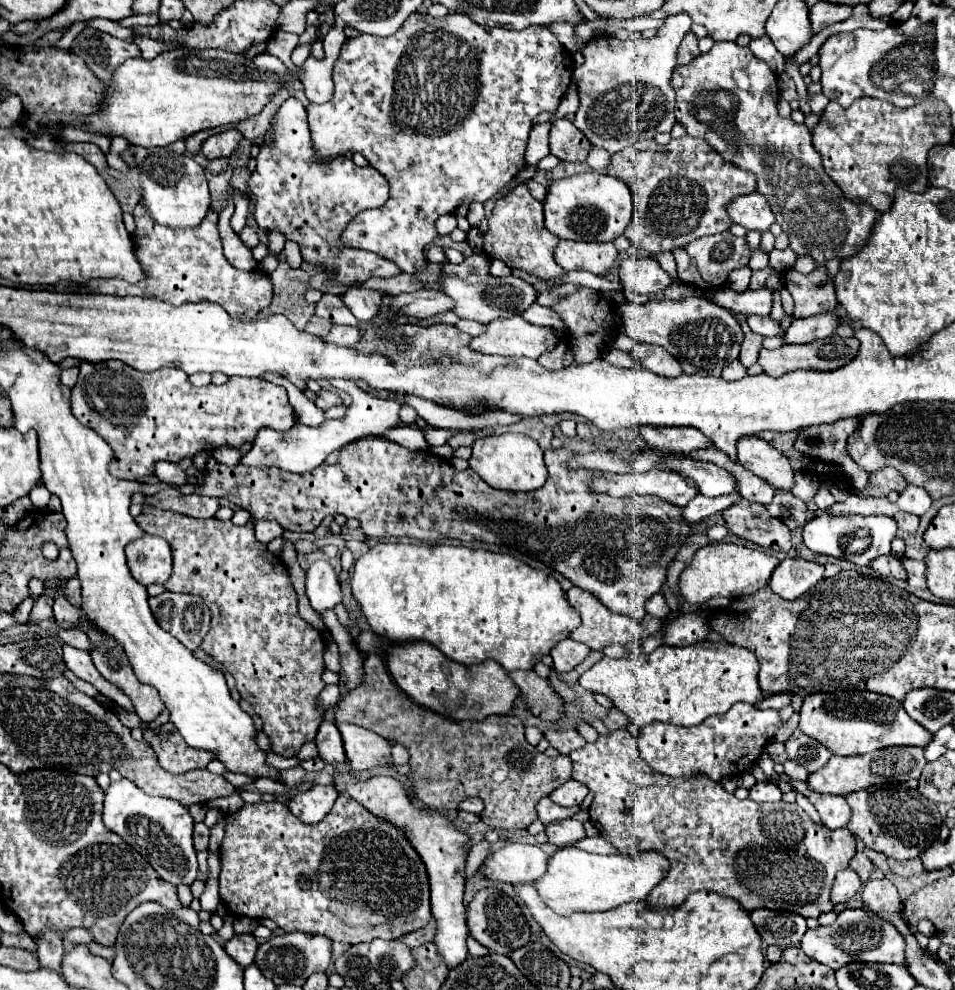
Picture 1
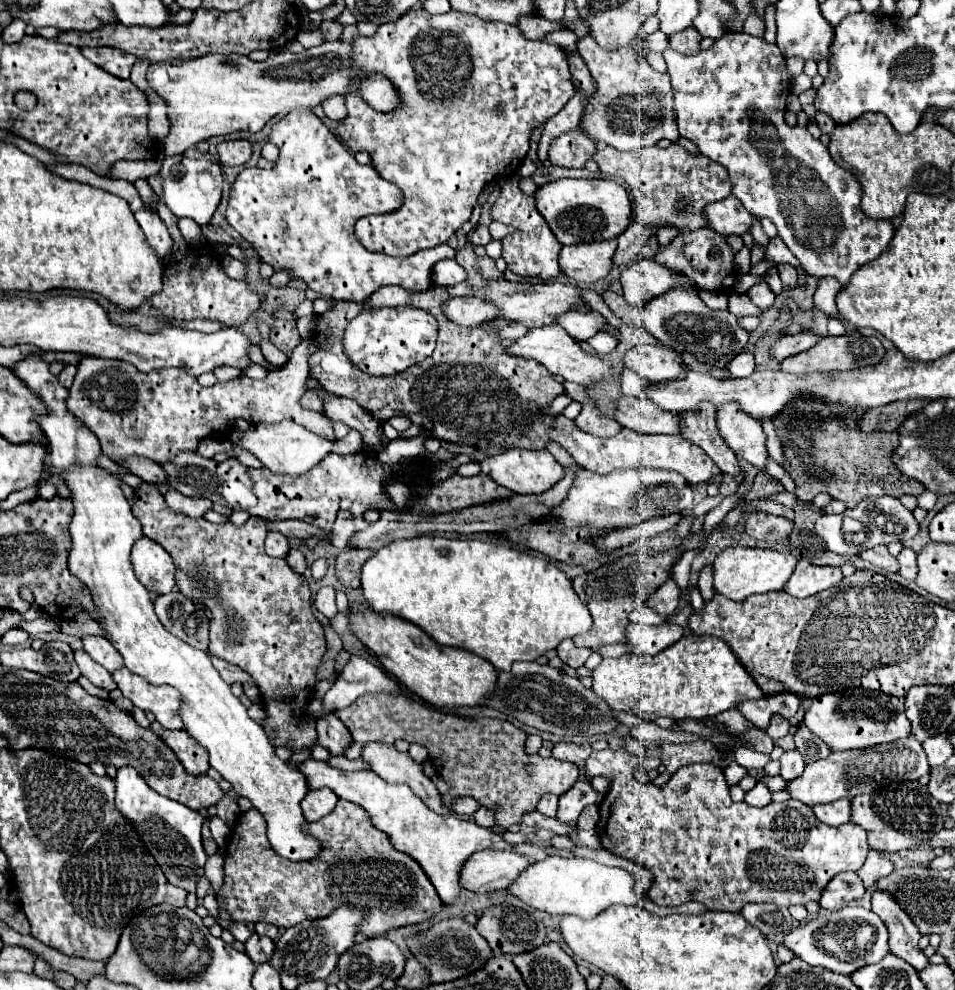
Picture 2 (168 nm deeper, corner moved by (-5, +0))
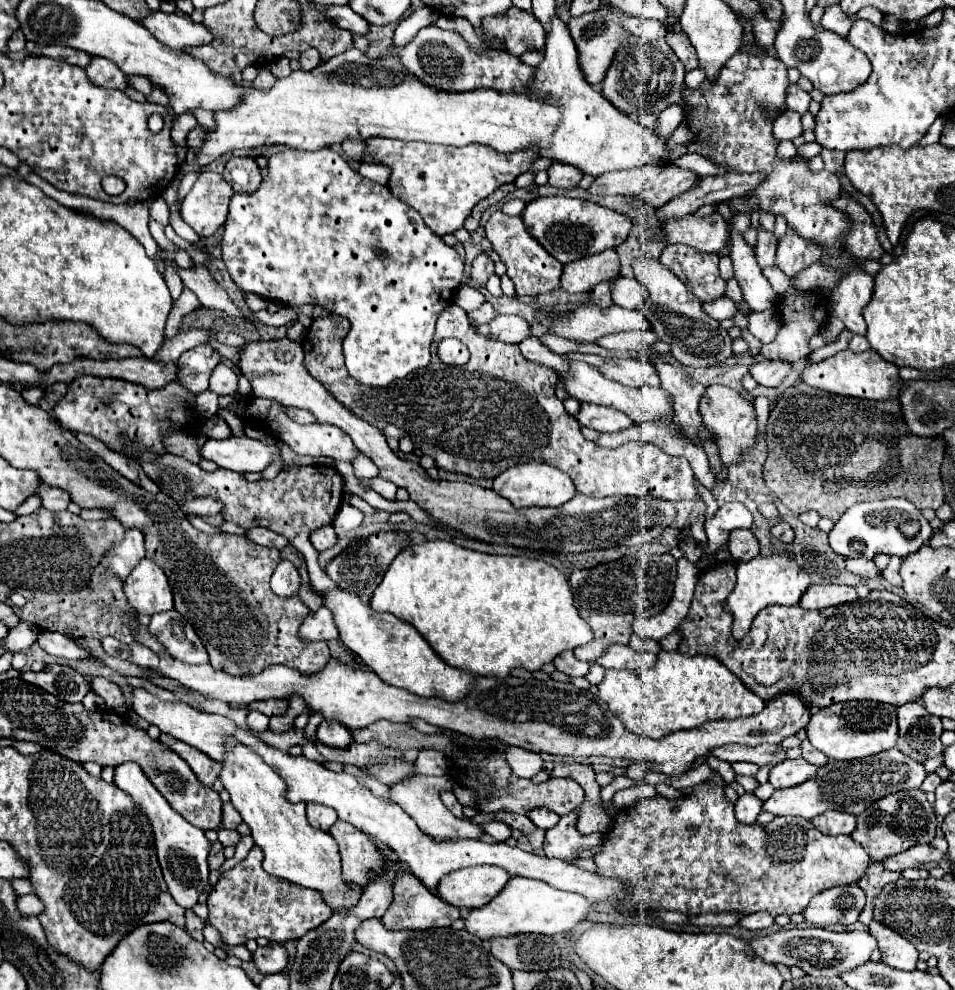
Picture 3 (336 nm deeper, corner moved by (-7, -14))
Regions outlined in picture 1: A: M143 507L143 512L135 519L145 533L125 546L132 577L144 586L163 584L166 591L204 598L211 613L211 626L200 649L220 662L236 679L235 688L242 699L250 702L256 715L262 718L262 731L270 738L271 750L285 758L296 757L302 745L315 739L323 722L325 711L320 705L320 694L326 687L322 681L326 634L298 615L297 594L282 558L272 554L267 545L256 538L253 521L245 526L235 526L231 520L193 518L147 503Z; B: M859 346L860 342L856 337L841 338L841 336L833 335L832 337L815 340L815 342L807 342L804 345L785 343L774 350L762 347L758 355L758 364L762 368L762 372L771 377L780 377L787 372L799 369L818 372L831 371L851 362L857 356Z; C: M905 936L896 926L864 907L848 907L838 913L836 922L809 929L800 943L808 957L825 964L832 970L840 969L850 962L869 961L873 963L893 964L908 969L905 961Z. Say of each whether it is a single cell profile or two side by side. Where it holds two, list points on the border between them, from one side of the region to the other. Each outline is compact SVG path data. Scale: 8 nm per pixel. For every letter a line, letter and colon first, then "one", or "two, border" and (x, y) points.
A: two, border (144, 533), (160, 535), (171, 549), (172, 570), (164, 584)
B: one
C: one

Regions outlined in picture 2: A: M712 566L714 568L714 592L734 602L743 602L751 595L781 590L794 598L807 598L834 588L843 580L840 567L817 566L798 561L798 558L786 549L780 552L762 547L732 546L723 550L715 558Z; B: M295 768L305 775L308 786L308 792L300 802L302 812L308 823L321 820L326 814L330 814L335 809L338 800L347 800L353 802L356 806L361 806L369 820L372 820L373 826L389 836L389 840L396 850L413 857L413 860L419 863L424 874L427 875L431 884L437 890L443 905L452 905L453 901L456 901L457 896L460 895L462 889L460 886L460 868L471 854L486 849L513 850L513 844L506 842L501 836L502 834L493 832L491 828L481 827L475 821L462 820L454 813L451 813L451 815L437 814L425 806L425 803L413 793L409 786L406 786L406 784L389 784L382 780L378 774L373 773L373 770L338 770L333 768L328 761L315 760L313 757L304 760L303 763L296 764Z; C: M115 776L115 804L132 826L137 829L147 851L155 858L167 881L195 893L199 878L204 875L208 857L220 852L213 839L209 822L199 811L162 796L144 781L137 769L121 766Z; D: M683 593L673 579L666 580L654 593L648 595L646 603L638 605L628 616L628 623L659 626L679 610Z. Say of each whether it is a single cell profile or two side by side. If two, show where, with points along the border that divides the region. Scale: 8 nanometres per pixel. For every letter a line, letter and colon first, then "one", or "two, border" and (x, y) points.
A: two, border (798, 561), (784, 584), (784, 589)
B: two, border (308, 789), (326, 786), (340, 799)
C: two, border (205, 820), (201, 827), (201, 845), (208, 856)
D: two, border (646, 602), (656, 612), (666, 620)

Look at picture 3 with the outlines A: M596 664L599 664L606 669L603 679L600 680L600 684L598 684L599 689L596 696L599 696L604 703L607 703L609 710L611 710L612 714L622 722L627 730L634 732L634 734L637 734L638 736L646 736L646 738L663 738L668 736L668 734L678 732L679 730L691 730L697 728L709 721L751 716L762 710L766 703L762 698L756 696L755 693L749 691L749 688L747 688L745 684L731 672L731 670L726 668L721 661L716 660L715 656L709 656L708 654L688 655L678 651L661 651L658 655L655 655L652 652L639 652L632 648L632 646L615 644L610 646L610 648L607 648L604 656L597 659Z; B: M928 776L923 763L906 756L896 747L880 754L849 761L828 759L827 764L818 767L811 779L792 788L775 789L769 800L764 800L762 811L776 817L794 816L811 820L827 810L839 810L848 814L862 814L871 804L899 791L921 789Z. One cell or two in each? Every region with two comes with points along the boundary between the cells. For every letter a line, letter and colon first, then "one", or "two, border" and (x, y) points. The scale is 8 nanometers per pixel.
A: two, border (657, 655), (654, 665), (643, 669), (606, 669)
B: one

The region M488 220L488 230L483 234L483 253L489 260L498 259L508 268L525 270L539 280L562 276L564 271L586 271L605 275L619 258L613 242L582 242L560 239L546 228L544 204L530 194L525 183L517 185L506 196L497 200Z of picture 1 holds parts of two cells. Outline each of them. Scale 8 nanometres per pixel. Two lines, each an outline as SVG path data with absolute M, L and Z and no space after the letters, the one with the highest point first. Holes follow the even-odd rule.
M525 183L517 185L506 196L497 200L488 220L488 230L483 234L483 253L489 260L498 259L508 268L525 270L539 280L549 280L564 274L556 264L553 252L561 239L546 228L544 204L530 194Z
M561 239L553 252L556 264L565 271L605 275L619 258L613 242L582 242Z

